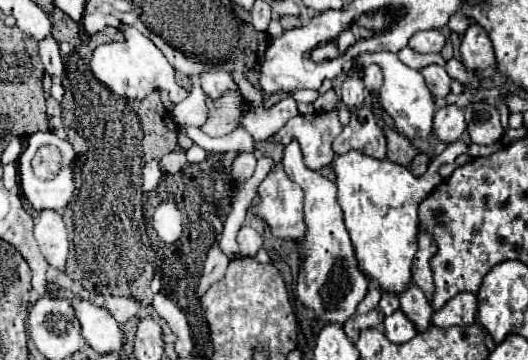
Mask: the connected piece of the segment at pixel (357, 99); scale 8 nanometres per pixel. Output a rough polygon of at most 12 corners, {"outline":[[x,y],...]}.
{"outline":[[346,77],[342,103],[354,109],[366,99],[364,81]]}

